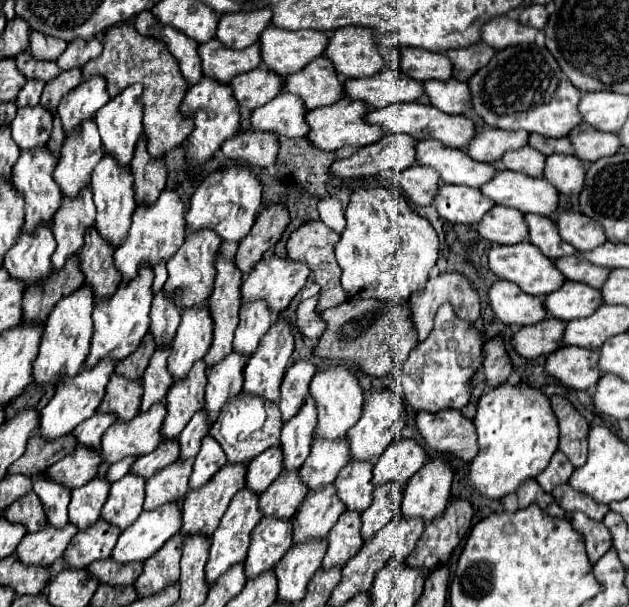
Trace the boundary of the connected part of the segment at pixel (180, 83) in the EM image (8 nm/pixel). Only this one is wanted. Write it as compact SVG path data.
M123 23L111 27L103 41L103 53L89 61L81 71L85 81L95 75L103 77L107 81L107 93L111 99L133 83L143 85L143 95L139 101L143 107L143 135L147 139L147 151L151 157L161 159L167 151L183 145L187 135L193 131L193 123L183 119L179 113L179 105L187 93L187 83L177 61L161 41L139 35L133 25Z

